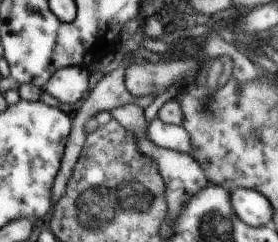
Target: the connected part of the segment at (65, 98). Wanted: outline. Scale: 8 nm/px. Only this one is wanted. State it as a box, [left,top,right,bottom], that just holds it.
[43,67,91,104]

